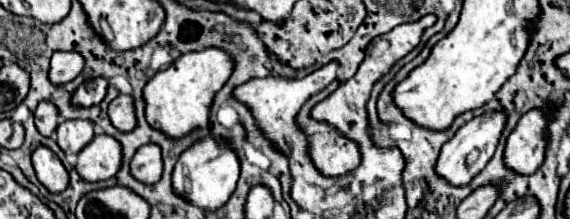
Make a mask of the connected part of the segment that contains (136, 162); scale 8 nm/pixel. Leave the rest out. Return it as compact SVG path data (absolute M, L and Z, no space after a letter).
M145 144L137 150L137 154L131 160L131 174L145 182L145 184L155 184L159 182L163 174L163 156L161 156L161 146L157 144Z

